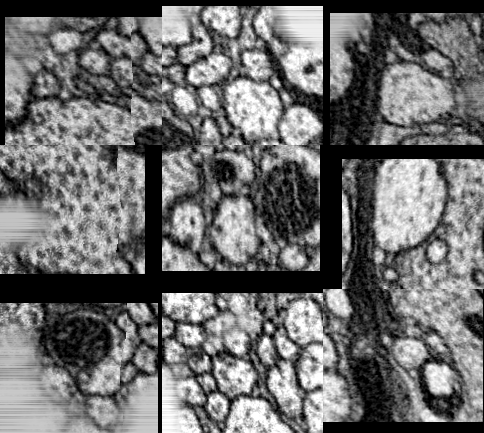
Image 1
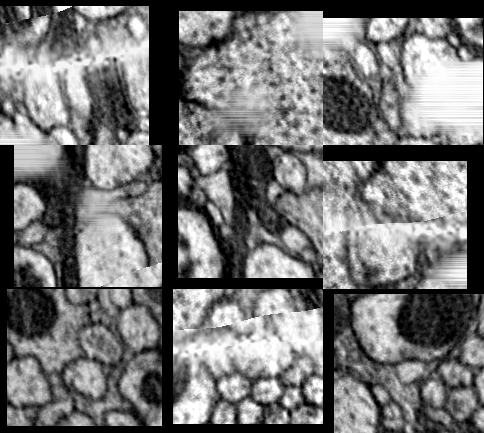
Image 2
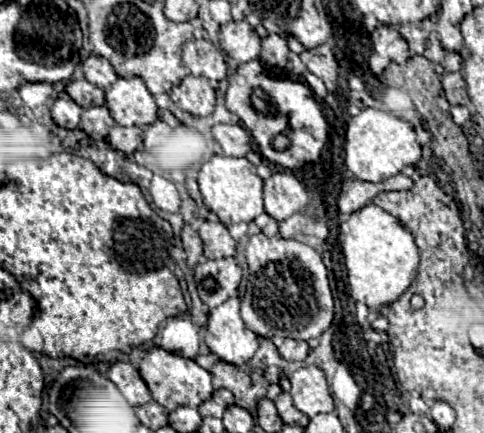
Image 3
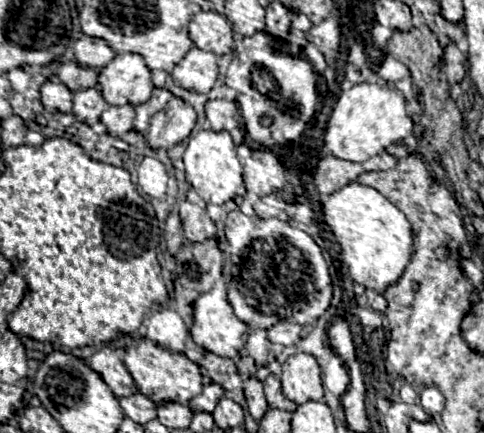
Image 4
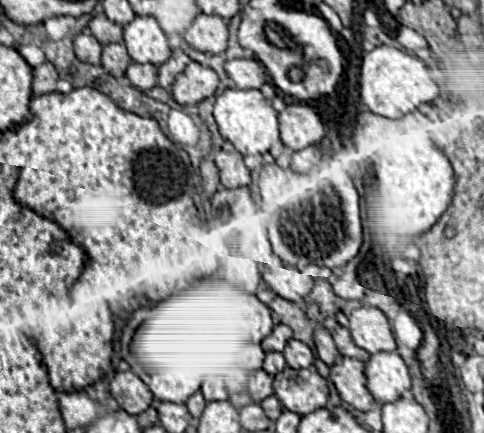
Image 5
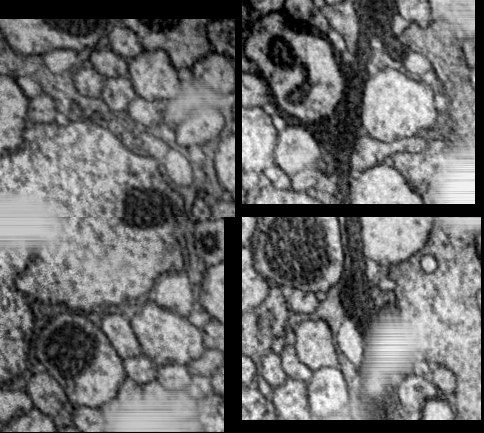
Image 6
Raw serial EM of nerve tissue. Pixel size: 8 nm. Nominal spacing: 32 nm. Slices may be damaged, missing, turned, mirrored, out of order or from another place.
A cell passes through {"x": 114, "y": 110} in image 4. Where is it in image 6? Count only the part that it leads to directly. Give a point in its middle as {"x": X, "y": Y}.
{"x": 149, "y": 114}

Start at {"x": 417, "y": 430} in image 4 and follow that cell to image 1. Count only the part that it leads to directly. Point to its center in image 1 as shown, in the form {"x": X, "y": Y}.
{"x": 439, "y": 375}

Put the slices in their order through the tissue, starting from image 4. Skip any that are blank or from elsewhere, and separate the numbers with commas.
4, 5, 3, 6, 2, 1

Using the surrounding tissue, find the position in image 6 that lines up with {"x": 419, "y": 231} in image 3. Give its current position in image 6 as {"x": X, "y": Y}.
{"x": 428, "y": 194}

